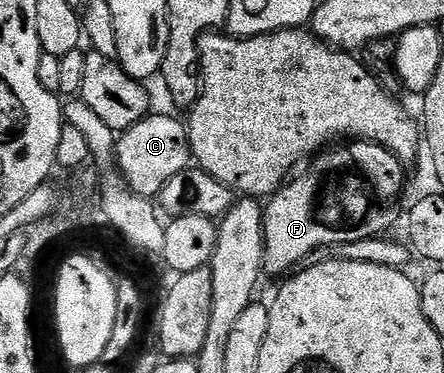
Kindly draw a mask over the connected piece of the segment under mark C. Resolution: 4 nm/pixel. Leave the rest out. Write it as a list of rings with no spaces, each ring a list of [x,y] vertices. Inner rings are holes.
[[[151,114],[136,122],[116,140],[116,165],[121,179],[125,180],[133,192],[147,198],[157,197],[176,178],[176,174],[191,167],[190,136],[186,124],[174,116]]]

